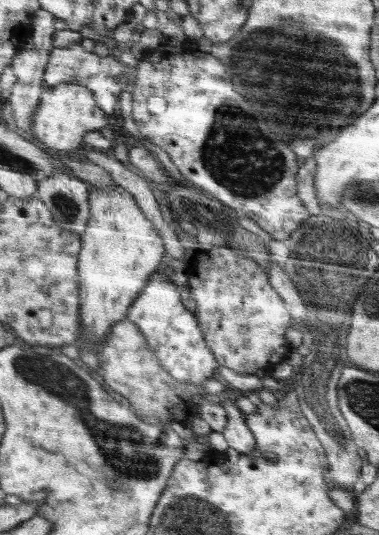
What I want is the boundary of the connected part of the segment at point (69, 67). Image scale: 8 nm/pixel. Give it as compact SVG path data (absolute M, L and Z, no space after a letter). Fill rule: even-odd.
M80 43L71 44L60 49L52 49L50 51L48 63L43 72L42 81L45 86L58 86L59 84L78 83L90 89L94 94L94 100L98 107L102 109L104 114L113 113L116 104L120 101L120 79L126 78L126 70L128 66L123 64L114 57L113 54L100 57L94 52L88 52L82 48Z

